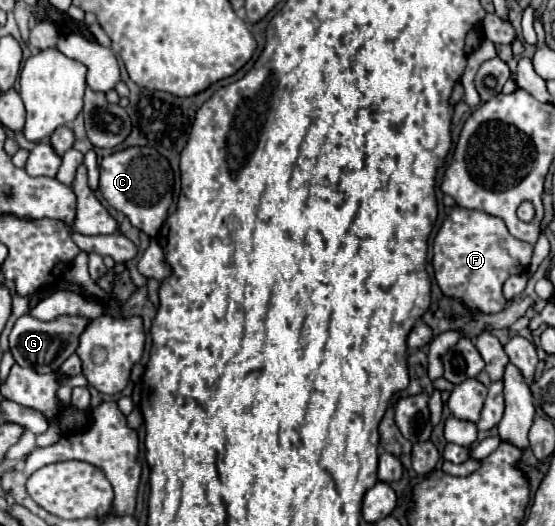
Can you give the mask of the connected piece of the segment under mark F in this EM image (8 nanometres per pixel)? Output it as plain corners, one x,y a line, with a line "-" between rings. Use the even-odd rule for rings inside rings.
454,206
446,214
432,248
432,264
440,290
446,296
464,302
470,310
480,310
484,314
494,314
504,308
504,280
512,274
526,272
532,258
532,246
510,236
500,218
460,206

